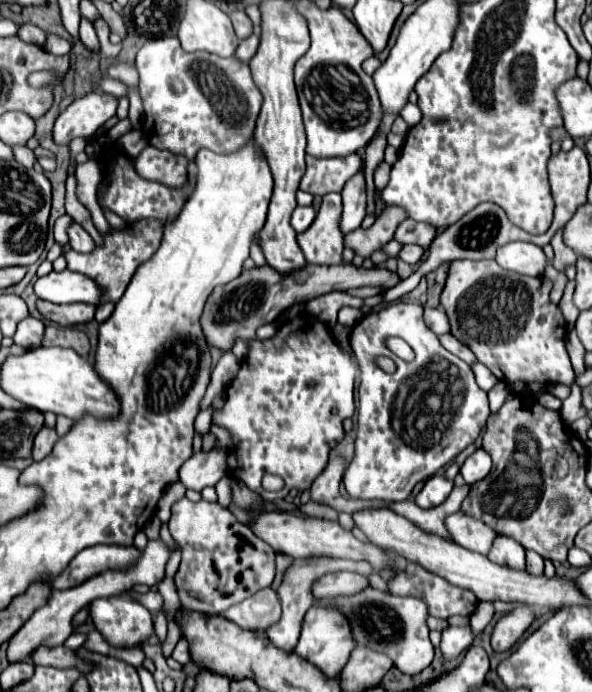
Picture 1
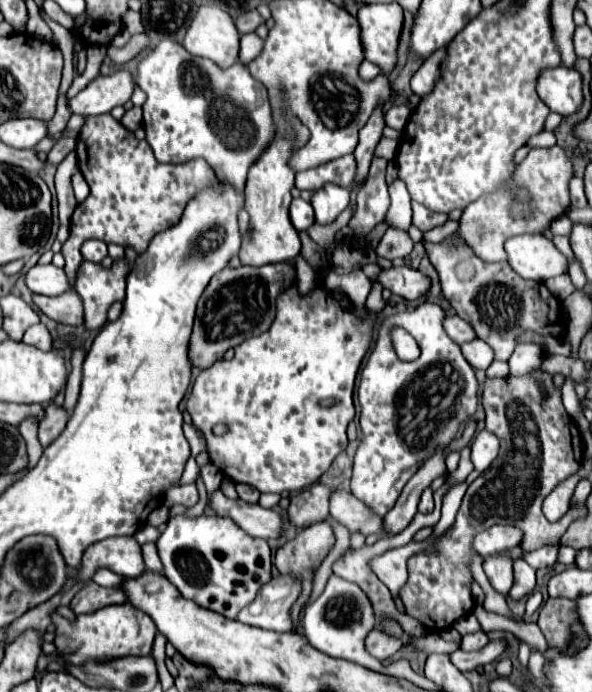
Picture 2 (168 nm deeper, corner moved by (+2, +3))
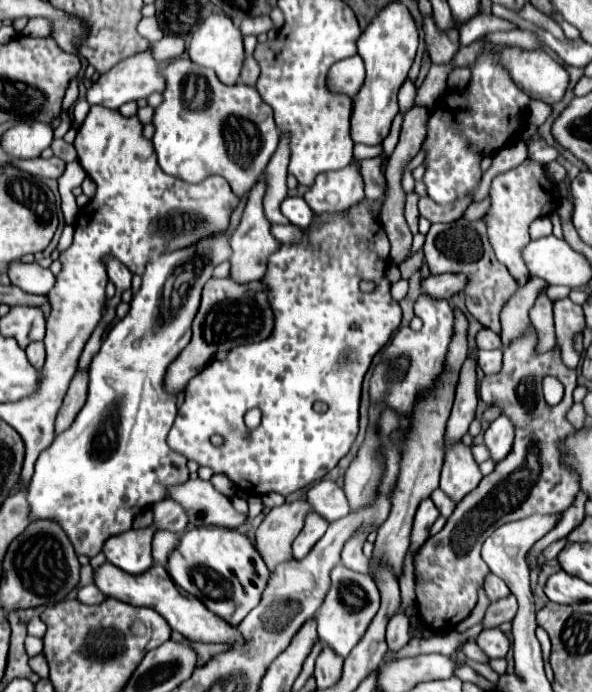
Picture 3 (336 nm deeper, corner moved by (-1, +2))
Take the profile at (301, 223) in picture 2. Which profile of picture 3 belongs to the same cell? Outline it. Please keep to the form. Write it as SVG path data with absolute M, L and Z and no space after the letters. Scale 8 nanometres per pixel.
M288 196L282 202L282 214L290 220L290 224L300 226L300 228L306 228L308 222L312 222L312 216L314 216L314 212L306 204L306 200L300 198L300 196Z

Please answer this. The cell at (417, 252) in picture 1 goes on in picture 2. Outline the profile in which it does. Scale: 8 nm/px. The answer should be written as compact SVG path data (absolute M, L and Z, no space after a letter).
M447 221L441 227L435 227L431 231L423 233L423 243L441 243L447 235L451 235L457 229L457 221Z

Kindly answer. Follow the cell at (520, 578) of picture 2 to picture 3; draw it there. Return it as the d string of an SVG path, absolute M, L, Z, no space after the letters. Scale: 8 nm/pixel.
M508 596L504 600L498 600L498 602L492 602L486 610L486 616L482 620L482 626L484 628L496 628L500 626L502 622L512 622L514 616L516 616L516 598L514 596Z

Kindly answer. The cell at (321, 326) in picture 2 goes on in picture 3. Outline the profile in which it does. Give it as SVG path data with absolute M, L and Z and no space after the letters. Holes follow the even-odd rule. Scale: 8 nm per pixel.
M366 198L342 212L314 214L300 242L280 244L280 248L268 256L262 282L268 288L268 304L274 312L272 338L232 348L224 360L212 360L188 382L184 402L168 434L168 446L188 460L198 462L198 466L226 474L238 488L252 490L260 496L268 492L288 496L328 474L356 440L364 374L376 352L386 346L402 320L402 308L392 298L386 278L388 254L390 242ZM360 280L376 282L376 292L360 292ZM314 402L326 402L328 410L318 414ZM250 408L262 412L262 424L252 432L244 424L244 414ZM214 434L224 436L224 446L210 442Z

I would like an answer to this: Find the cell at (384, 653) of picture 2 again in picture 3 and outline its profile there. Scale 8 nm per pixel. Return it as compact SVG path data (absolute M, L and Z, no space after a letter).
M396 614L390 618L386 628L386 642L390 650L400 650L412 638L410 634L410 618L406 614Z

